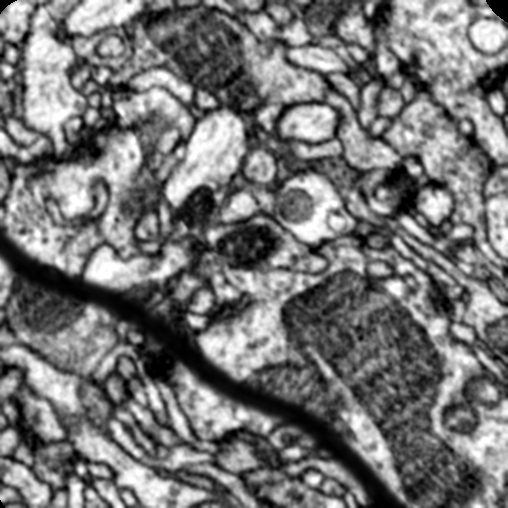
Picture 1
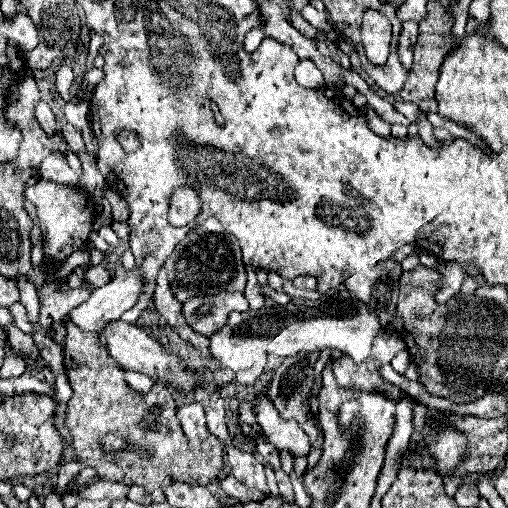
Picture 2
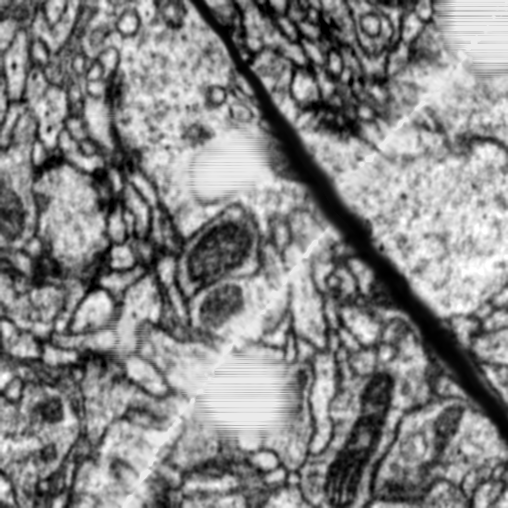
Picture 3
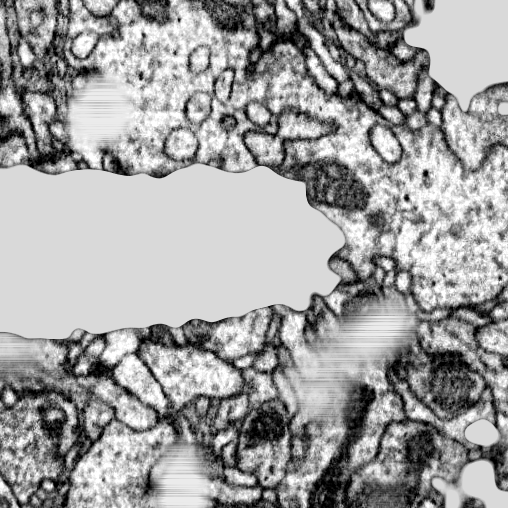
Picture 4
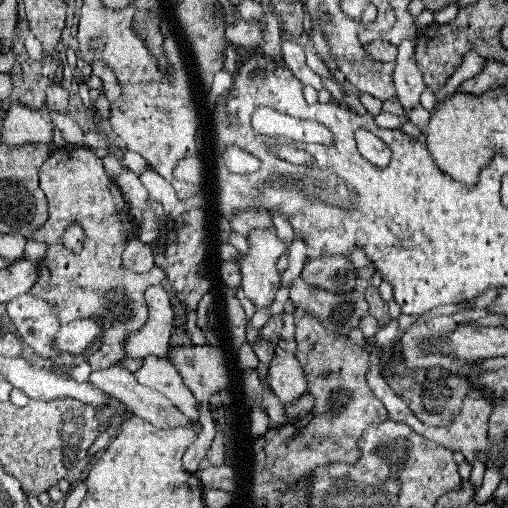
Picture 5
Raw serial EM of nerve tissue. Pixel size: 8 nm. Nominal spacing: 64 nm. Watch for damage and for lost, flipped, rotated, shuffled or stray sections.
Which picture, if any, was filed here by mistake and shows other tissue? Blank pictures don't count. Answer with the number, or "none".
none

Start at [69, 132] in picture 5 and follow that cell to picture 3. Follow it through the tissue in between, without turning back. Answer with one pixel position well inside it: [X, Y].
[75, 124]

